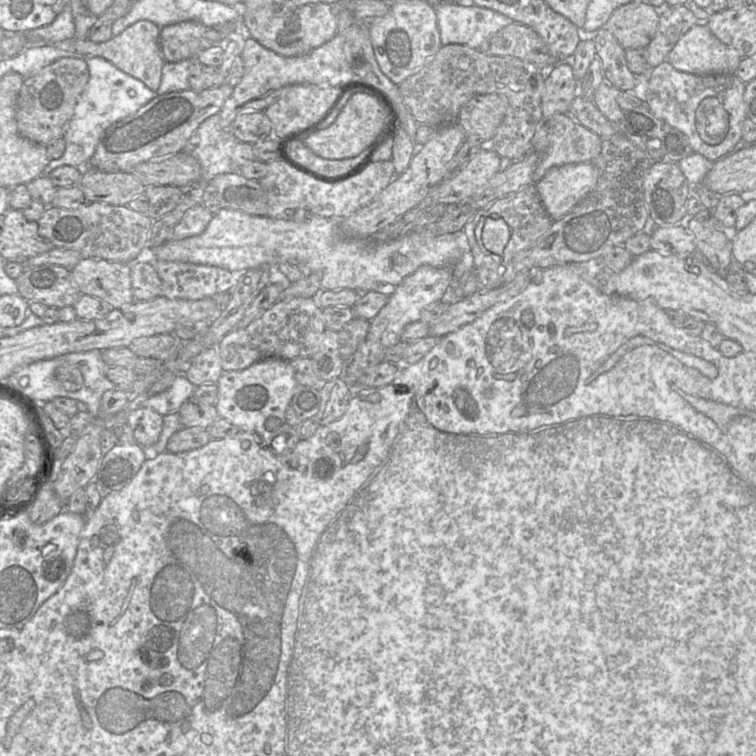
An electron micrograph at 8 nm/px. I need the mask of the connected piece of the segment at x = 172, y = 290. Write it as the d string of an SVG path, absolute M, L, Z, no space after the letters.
M155 257L150 262L162 282L161 296L169 299L199 300L229 292L241 273L247 271L229 271L217 266L165 261Z

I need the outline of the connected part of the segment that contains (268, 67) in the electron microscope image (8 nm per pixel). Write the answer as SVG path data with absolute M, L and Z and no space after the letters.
M339 34L307 54L292 57L281 56L265 48L254 38L247 37L241 56L245 64L244 75L233 87L231 96L219 112L221 126L224 129L230 129L232 122L242 111L264 111L278 99L281 90L286 86L293 84L340 86L348 80L358 79L346 59L343 39Z

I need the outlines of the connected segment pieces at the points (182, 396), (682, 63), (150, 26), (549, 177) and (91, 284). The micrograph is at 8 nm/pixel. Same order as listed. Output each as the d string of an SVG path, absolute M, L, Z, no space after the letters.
M178 375L165 391L152 396L140 396L130 403L127 409L130 411L140 407L151 408L163 417L178 413L181 406L193 396L195 389L196 386L184 375Z
M699 23L678 40L666 60L678 71L715 75L734 74L742 58L716 38L706 23Z
M140 20L106 42L94 43L89 38L83 40L72 38L55 42L52 46L82 55L102 57L155 91L160 86L162 67L165 63L159 44L160 30L161 28L152 21Z
M583 162L553 167L535 185L544 209L556 221L595 188L597 179L595 164Z
M83 257L71 273L81 294L98 297L113 308L135 301L130 264Z

